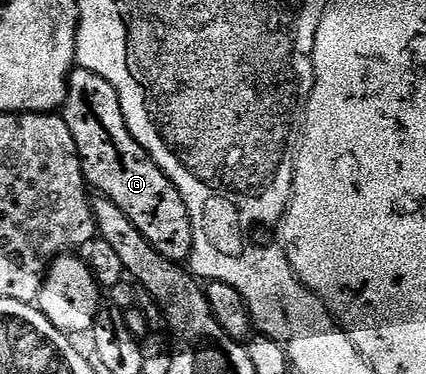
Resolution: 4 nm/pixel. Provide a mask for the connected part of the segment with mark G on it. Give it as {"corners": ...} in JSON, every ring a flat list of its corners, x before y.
{"corners":[[76,66,67,77,67,91,63,96,61,114,75,142,75,154,83,166,83,178,96,187,102,198,108,199,147,238,149,245,161,253,170,263,182,264,191,254,191,218,181,193,171,183,171,178,151,160,151,156,131,136,123,114,119,109,119,98,109,81,89,69]]}

